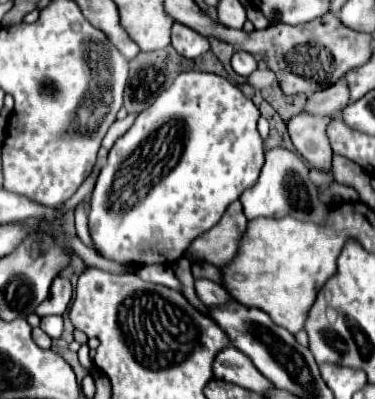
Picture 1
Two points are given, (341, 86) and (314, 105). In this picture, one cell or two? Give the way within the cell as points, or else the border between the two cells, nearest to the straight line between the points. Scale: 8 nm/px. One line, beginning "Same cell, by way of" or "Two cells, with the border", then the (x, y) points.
Same cell, by way of (332, 102)

